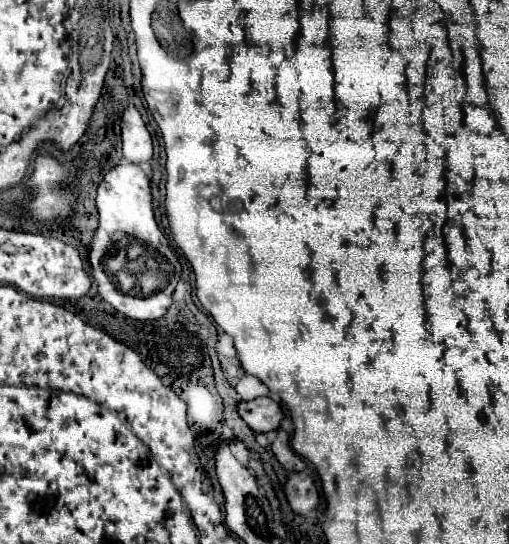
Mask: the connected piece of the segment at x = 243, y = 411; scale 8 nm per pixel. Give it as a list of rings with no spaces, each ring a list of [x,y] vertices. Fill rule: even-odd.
[[[257,397],[253,401],[241,401],[237,409],[239,409],[239,417],[257,433],[275,431],[283,419],[279,405],[271,397]]]

